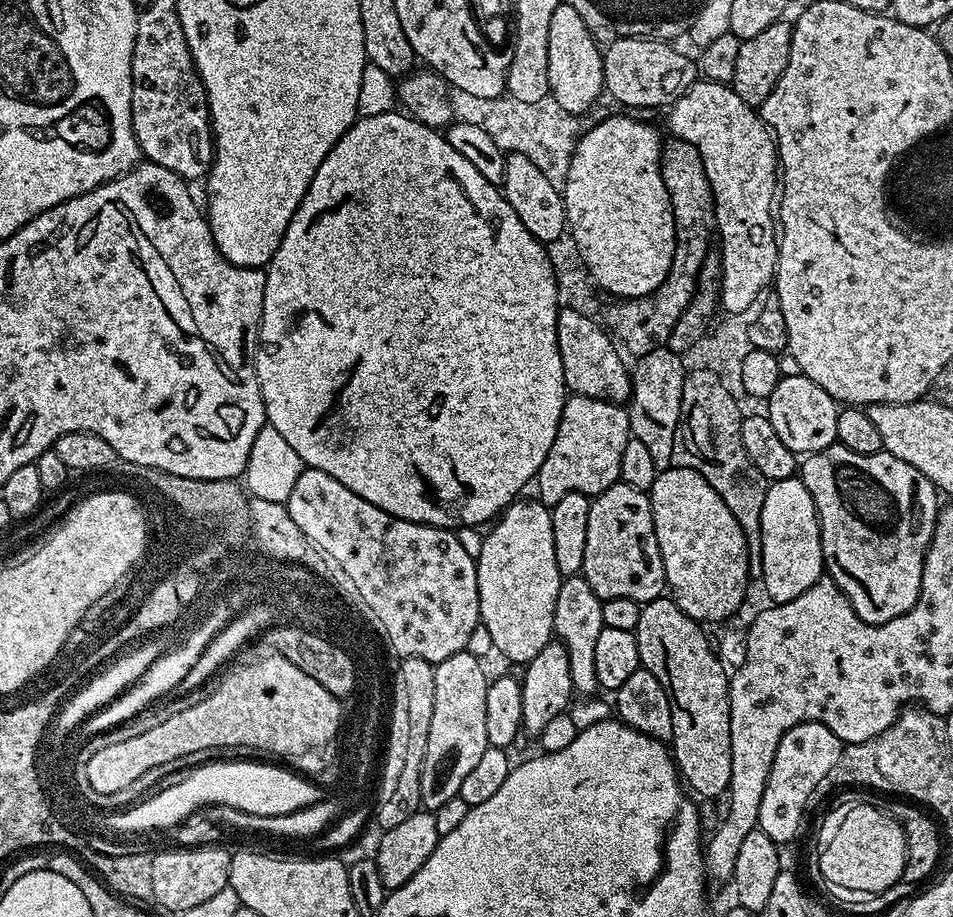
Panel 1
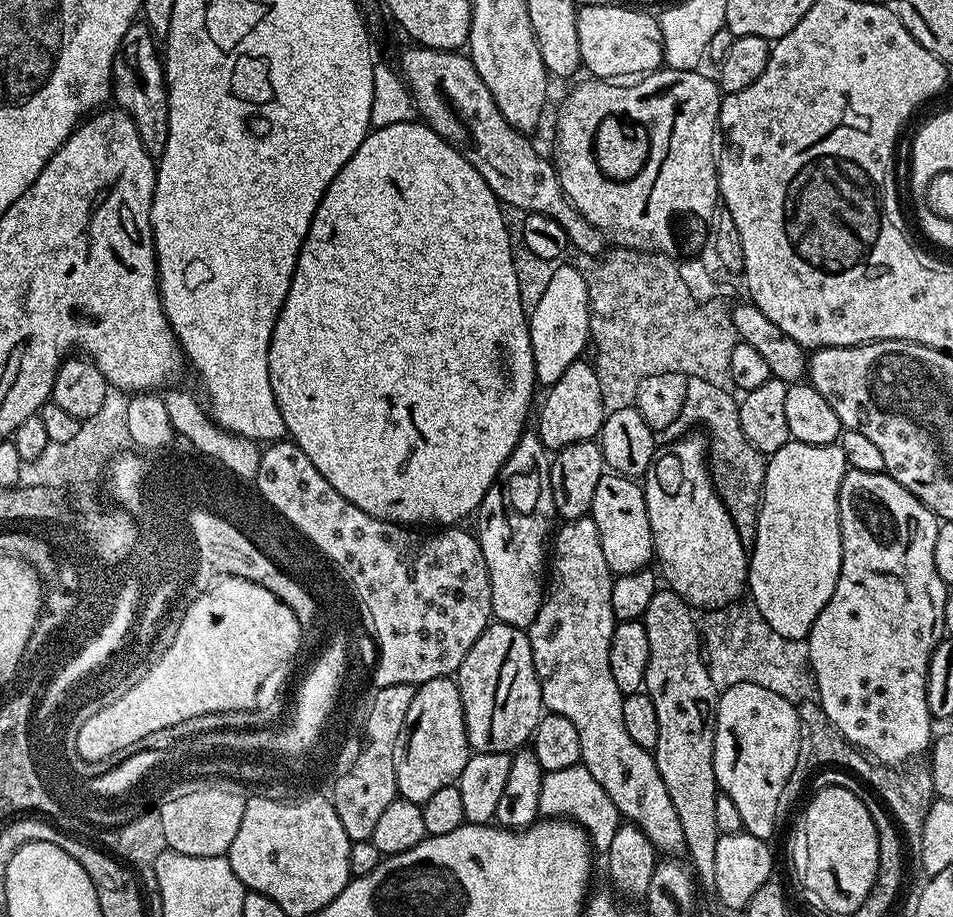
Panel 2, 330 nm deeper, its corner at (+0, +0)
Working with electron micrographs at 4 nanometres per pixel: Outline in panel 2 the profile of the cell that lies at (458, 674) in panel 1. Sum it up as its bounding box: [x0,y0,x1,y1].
[396,676,469,806]

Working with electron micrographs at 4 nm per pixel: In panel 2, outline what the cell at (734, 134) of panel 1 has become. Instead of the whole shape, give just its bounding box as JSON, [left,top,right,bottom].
[554,66,722,252]

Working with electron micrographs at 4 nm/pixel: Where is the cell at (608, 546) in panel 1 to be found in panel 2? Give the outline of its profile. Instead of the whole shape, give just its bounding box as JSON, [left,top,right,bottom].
[590,474,653,576]

